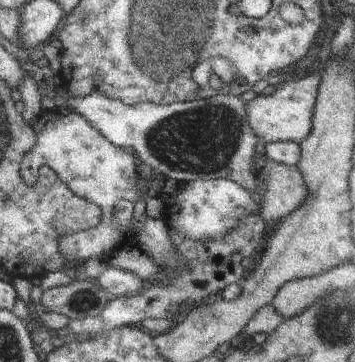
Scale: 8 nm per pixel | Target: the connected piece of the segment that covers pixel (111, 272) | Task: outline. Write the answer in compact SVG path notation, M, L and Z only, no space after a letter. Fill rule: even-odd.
M108 263L107 266L107 270L101 273L96 282L109 296L131 296L141 291L145 285L150 284L132 272L111 268Z

